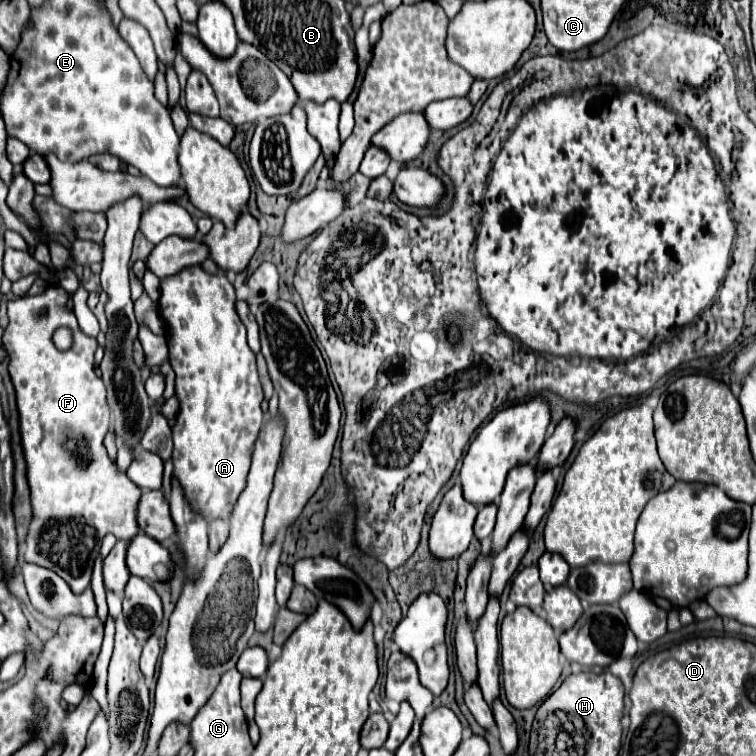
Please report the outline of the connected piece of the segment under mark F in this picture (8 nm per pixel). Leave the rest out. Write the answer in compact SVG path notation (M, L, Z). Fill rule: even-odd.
M47 287L41 295L24 296L23 299L17 299L17 301L11 301L7 303L7 317L9 317L9 325L3 333L3 347L9 355L9 377L13 381L13 387L15 387L15 395L17 395L17 411L19 411L19 431L21 431L21 447L23 447L23 455L25 455L25 463L27 463L27 483L29 483L29 489L31 489L31 509L33 509L33 517L31 517L31 523L29 523L29 531L27 531L27 537L25 537L25 553L23 553L23 559L27 563L35 563L35 565L41 565L41 567L47 567L51 571L55 571L57 575L61 575L69 587L75 591L75 593L81 593L83 589L89 587L89 581L91 581L91 571L93 571L93 561L97 559L99 555L99 549L101 549L101 541L107 533L113 533L116 538L121 540L130 540L137 533L139 533L139 527L135 523L135 503L139 501L139 487L135 487L135 483L131 483L127 479L127 475L117 467L117 463L113 463L103 447L103 435L107 433L109 429L109 407L107 407L107 399L105 399L105 393L103 393L103 381L95 375L93 371L93 353L97 349L97 341L83 335L79 325L77 325L77 319L75 315L71 313L71 309L67 309L69 301L69 293L63 291L61 287ZM45 309L47 313L45 315L39 315L39 311ZM57 327L69 327L73 329L73 347L69 351L59 351L55 349L51 337L53 337L53 331Z

